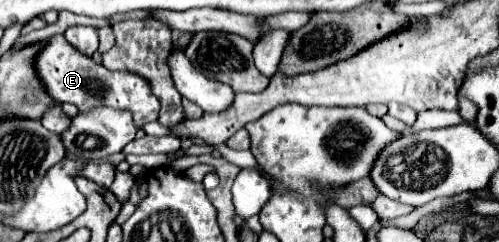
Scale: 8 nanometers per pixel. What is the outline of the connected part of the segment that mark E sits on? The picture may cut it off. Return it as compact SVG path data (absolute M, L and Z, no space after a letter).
M56 35L36 53L34 57L34 71L40 83L44 85L46 93L58 101L58 103L74 103L80 111L92 109L96 105L108 105L116 109L128 109L134 115L134 123L140 127L148 121L158 119L160 103L152 95L148 81L142 77L136 77L132 73L120 73L120 71L108 71L104 65L94 63L90 57L80 55L78 49L72 49L64 35Z

